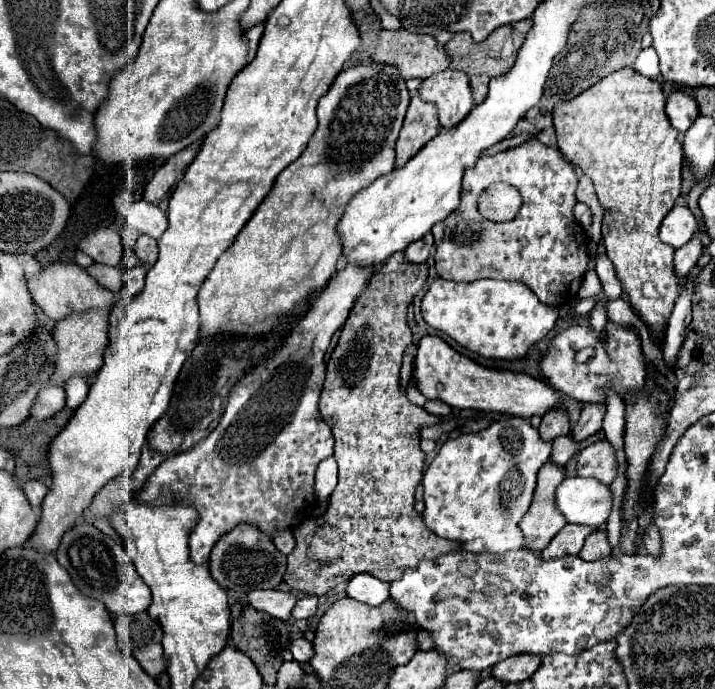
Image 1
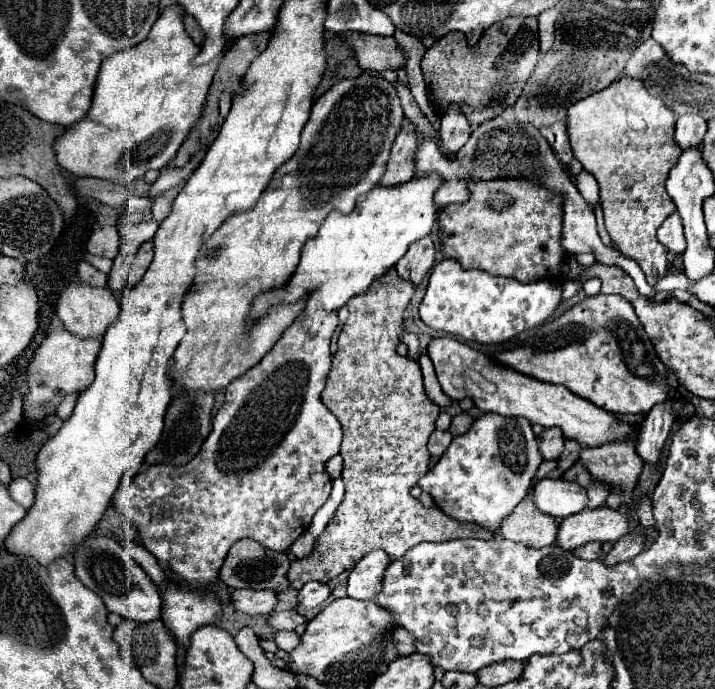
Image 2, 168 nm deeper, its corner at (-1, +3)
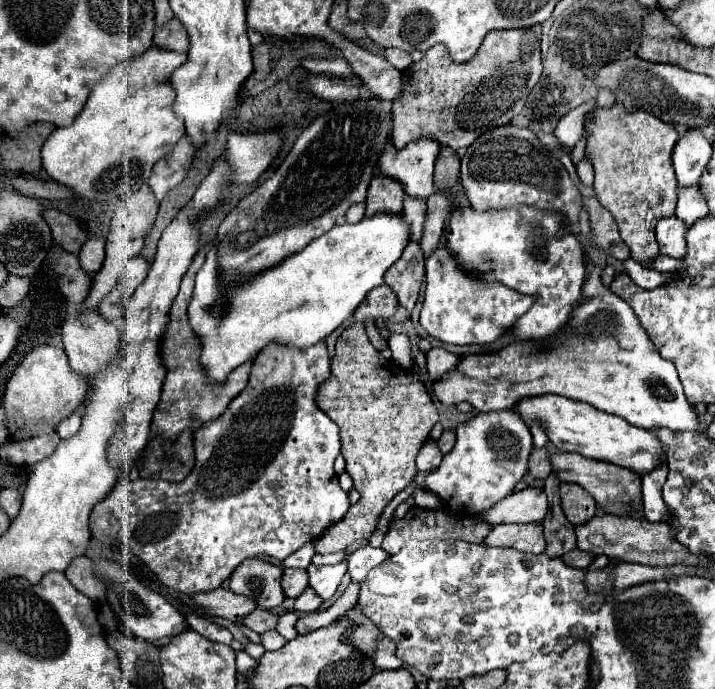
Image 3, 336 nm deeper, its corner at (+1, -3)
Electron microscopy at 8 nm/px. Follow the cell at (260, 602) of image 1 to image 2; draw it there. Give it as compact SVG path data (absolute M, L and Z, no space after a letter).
M234 590L230 594L230 602L238 612L244 612L248 616L256 614L270 614L276 606L276 594L270 590Z

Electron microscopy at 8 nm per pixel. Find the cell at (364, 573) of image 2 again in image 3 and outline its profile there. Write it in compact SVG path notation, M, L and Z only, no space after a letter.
M370 544L358 548L356 552L350 554L348 558L348 572L352 576L354 584L362 584L372 568L382 564L388 558L388 554L382 548L374 548Z

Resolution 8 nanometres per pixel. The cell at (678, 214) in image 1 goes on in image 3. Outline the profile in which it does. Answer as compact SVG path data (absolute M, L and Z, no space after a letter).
M664 218L656 224L656 240L660 244L660 254L672 256L672 258L684 258L686 252L686 226L676 218Z

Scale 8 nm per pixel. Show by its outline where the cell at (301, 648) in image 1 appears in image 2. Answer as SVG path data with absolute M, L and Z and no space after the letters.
M276 632L276 638L274 638L276 646L284 652L290 652L294 650L294 646L298 646L300 642L300 636L296 632Z

